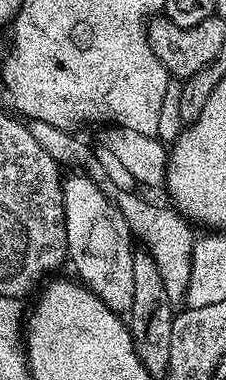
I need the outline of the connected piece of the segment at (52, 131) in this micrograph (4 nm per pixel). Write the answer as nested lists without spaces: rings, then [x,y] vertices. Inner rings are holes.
[[[32,119],[27,120],[26,127],[32,139],[40,143],[44,147],[44,151],[47,151],[54,161],[62,165],[65,165],[68,161],[84,165],[85,169],[83,170],[87,173],[87,176],[97,182],[106,197],[120,211],[124,221],[128,223],[131,236],[136,239],[141,237],[145,252],[152,255],[152,259],[156,262],[156,267],[159,268],[160,279],[163,280],[164,291],[167,292],[171,304],[179,304],[185,298],[189,286],[192,251],[196,240],[195,233],[193,234],[191,231],[193,228],[186,218],[172,207],[166,205],[160,207],[142,199],[138,195],[139,192],[135,190],[122,190],[114,186],[102,173],[102,168],[93,154],[93,146],[91,144],[86,145],[74,137],[76,135],[69,130],[53,127],[52,124],[45,123],[43,120]]]

